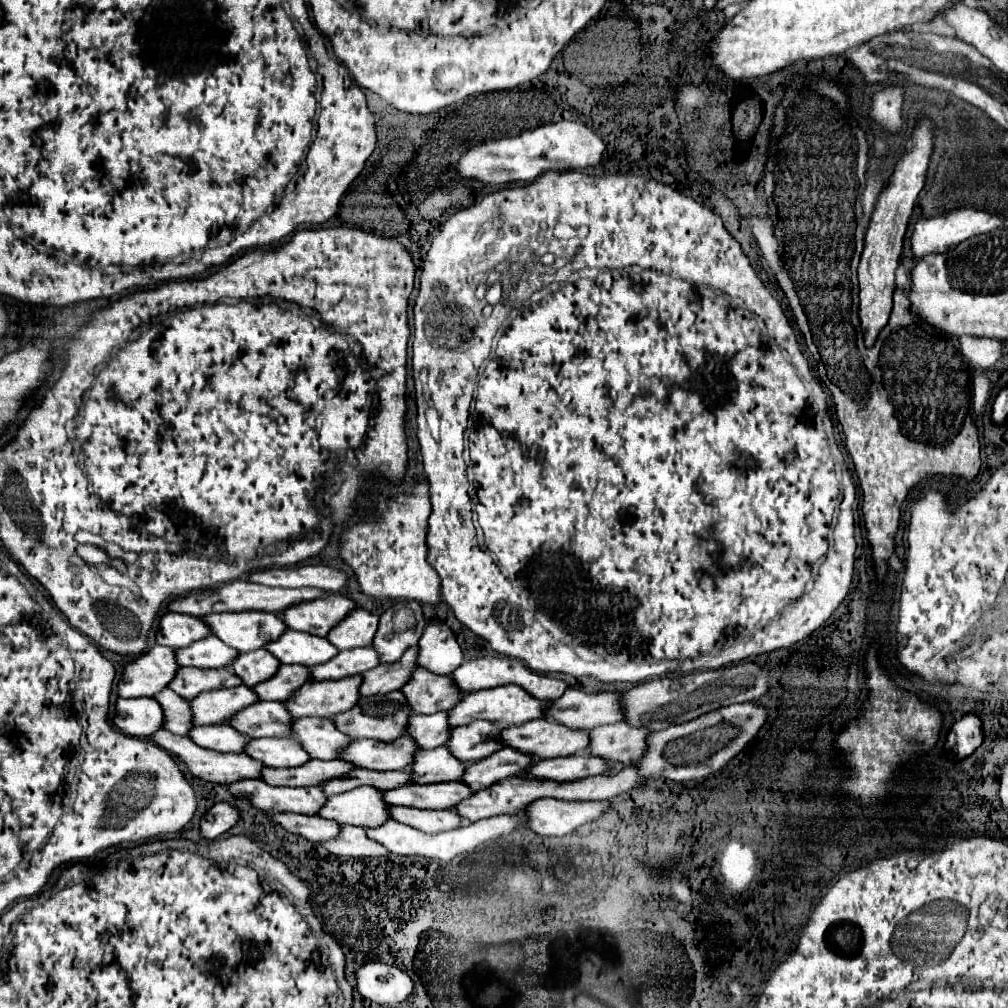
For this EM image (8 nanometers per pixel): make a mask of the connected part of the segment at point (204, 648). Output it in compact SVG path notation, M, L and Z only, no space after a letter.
M216 636L202 638L192 646L180 648L176 652L178 652L178 664L186 662L186 666L196 666L196 668L226 668L238 658L238 650L230 648Z

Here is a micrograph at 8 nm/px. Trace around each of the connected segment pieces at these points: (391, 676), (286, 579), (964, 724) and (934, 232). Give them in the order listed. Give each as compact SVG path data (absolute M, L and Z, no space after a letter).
M412 646L404 652L404 656L398 662L392 664L380 664L378 668L372 668L370 672L364 672L362 682L362 696L374 696L374 694L386 694L392 690L400 690L418 668L418 646Z
M292 566L292 568L270 568L250 574L250 582L258 582L264 586L280 586L280 588L302 588L314 586L322 590L340 590L348 582L348 574L344 570L332 566Z
M970 712L970 714L964 714L964 718L960 718L952 726L944 748L954 758L966 758L982 744L982 740L984 740L982 720L978 714Z
M958 208L958 210L952 210L952 212L946 212L946 214L940 214L940 216L932 216L932 218L920 218L914 226L914 232L912 232L912 256L914 258L922 258L926 254L932 254L932 252L948 252L952 248L956 248L960 242L976 236L976 234L984 234L984 232L990 232L994 228L1002 226L1002 216L996 216L996 214L988 214L984 210L974 210L974 208Z

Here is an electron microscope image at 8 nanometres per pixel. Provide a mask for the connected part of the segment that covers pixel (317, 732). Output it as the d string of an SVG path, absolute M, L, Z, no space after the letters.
M298 718L294 720L296 740L310 752L312 758L334 760L340 758L342 750L352 742L350 736L340 732L332 720L314 720L314 718Z

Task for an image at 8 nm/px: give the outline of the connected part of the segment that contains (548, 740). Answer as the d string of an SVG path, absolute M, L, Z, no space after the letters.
M540 718L520 726L508 726L502 730L506 746L514 746L522 752L532 752L538 758L572 756L590 748L588 730L574 730L556 720Z

